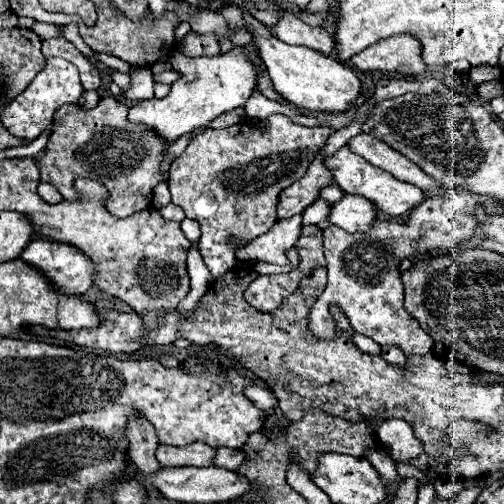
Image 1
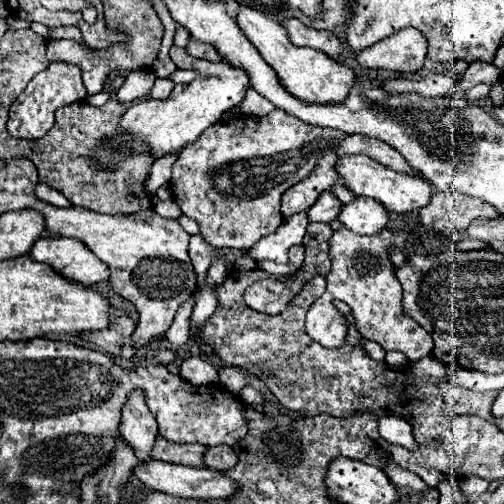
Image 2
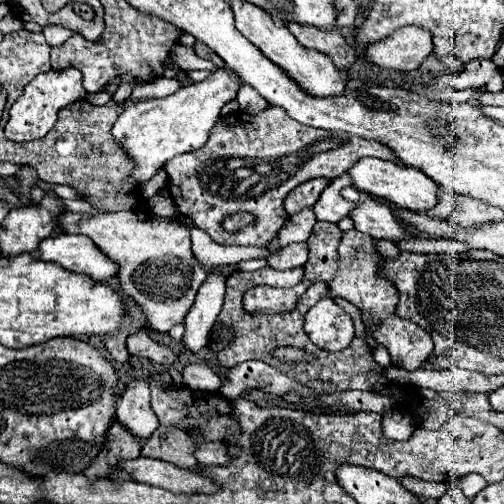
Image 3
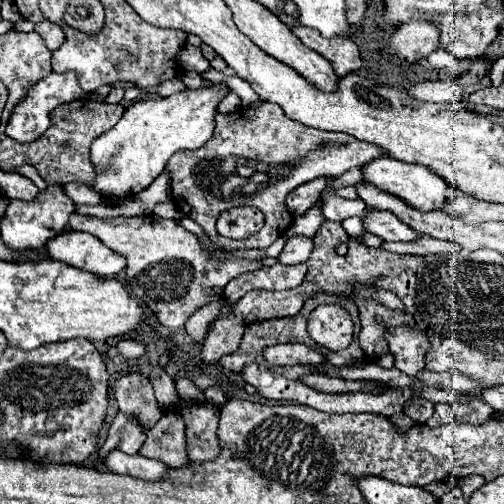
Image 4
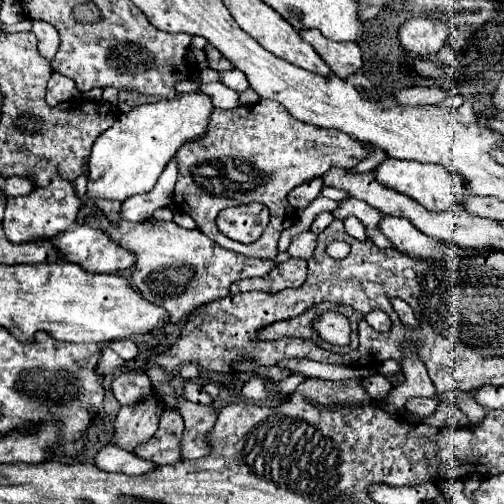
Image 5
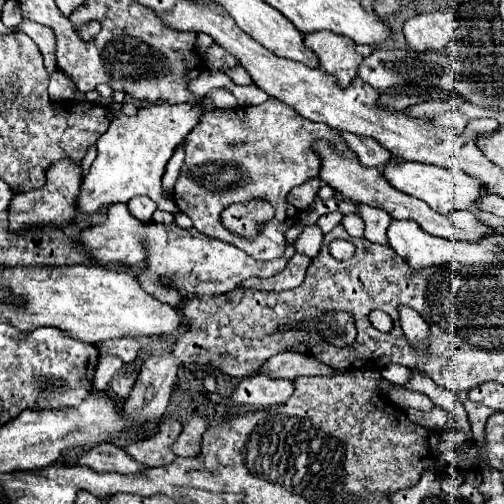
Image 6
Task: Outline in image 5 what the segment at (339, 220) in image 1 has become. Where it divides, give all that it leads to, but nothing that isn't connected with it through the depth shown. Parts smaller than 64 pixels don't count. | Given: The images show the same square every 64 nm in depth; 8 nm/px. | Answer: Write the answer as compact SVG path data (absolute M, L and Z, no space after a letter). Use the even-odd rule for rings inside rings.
M382 216L378 230L394 244L394 248L402 254L410 254L416 256L420 260L428 260L428 258L436 258L436 256L444 256L450 248L440 242L434 240L430 236L424 236L420 230L416 230L408 220L404 218L396 218L396 216Z

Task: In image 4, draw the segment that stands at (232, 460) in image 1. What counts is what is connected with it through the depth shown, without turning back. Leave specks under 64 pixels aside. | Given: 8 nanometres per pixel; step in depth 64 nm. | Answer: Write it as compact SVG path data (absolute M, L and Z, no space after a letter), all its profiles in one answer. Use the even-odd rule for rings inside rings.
M212 404L180 408L186 422L188 456L192 462L208 462L220 456L220 442L216 436L218 408Z

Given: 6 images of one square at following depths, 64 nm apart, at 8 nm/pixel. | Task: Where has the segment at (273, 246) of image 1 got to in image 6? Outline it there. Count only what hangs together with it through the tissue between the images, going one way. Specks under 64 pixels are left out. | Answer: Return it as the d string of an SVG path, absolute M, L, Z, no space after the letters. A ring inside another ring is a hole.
M340 212L324 214L324 216L320 216L320 218L318 218L318 228L326 234L326 232L330 232L336 224L340 224L340 220L342 220L342 214L340 214Z

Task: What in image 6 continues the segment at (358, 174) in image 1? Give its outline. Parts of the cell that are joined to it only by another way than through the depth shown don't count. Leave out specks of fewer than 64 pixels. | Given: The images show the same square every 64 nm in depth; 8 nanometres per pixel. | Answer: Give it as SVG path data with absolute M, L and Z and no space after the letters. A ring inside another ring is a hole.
M388 162L382 170L384 178L398 188L400 192L414 196L422 202L426 202L432 210L440 214L448 214L452 210L472 210L480 194L484 190L480 188L480 180L468 178L464 172L442 168L442 166L432 166L432 164L420 164L420 162Z

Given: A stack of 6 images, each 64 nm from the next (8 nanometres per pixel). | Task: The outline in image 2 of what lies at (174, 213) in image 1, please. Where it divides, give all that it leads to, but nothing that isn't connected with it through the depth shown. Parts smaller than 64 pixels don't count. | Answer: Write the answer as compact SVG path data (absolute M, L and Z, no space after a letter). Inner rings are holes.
M154 196L154 198L152 198L152 206L154 206L154 210L156 210L160 216L164 216L164 218L180 218L180 216L182 216L180 208L174 206L174 200L158 200L158 198Z

